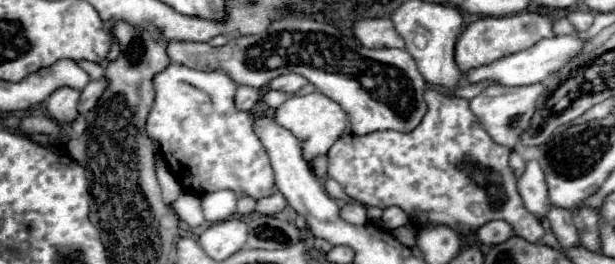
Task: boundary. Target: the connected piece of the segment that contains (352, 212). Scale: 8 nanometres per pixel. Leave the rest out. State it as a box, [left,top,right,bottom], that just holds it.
[341,203,369,225]

